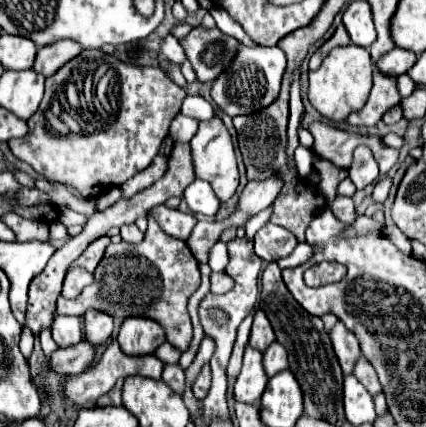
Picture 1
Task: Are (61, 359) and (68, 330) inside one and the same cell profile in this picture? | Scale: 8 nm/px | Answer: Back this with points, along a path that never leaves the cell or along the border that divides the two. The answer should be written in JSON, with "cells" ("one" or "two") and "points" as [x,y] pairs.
{"cells":"two","points":[[58,347],[70,347],[71,345],[75,345],[75,343],[79,343],[79,341],[85,339]]}

